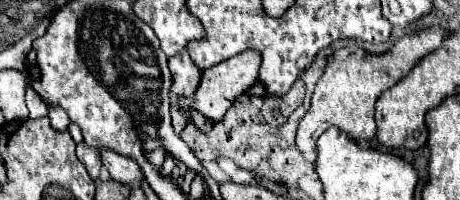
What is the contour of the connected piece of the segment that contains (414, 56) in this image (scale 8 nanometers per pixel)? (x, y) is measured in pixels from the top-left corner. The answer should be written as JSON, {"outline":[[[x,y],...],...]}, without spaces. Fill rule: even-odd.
{"outline":[[[426,30],[418,34],[410,34],[400,38],[386,54],[372,56],[366,54],[358,46],[346,46],[342,50],[336,50],[326,66],[324,76],[316,84],[312,106],[306,112],[306,116],[300,120],[298,134],[296,134],[296,146],[302,154],[314,150],[316,140],[320,134],[324,134],[330,126],[340,128],[346,132],[354,142],[368,144],[376,134],[376,122],[374,122],[374,104],[378,96],[390,86],[398,84],[410,68],[414,68],[420,60],[420,56],[434,52],[438,46],[442,46],[444,32],[442,30]]]}

